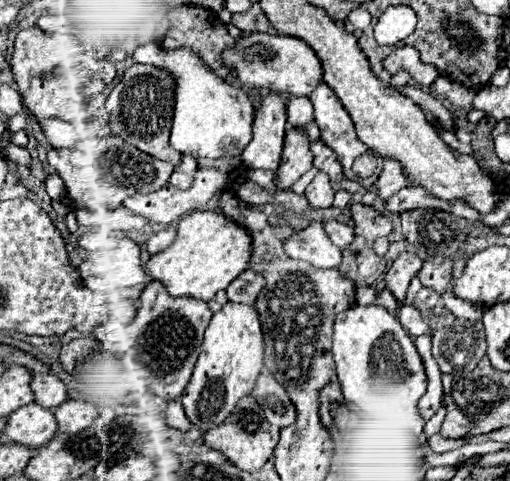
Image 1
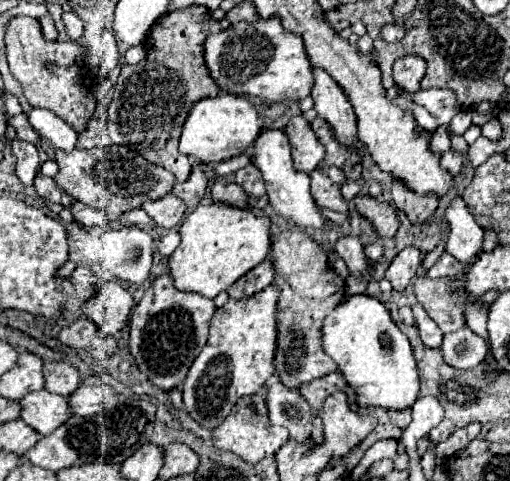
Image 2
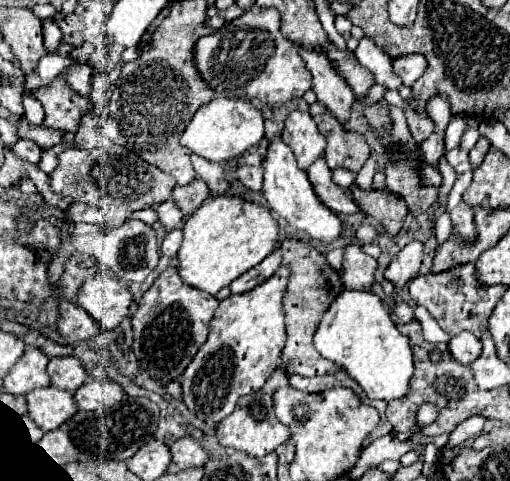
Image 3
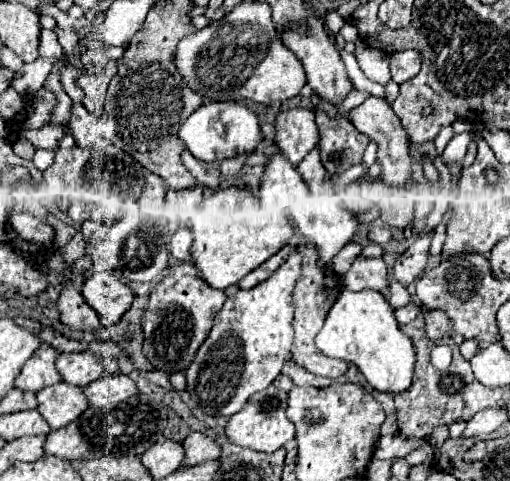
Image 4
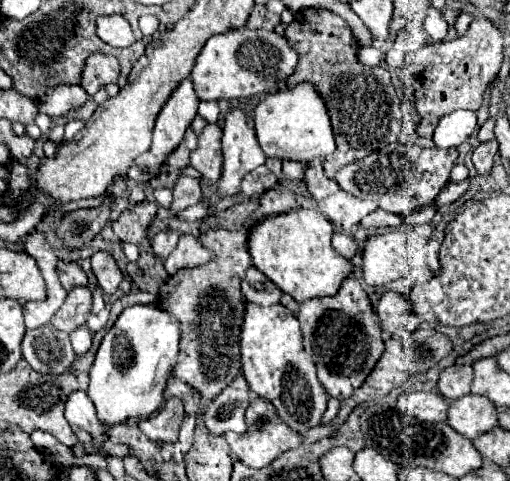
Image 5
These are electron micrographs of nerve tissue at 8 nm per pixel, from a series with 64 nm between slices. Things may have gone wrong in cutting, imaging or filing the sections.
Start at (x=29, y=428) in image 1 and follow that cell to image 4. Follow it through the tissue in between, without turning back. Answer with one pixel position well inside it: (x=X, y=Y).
(x=61, y=403)

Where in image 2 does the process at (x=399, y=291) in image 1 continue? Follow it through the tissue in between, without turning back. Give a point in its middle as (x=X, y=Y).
(x=406, y=263)

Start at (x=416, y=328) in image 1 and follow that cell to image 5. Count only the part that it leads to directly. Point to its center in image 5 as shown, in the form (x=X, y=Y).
(x=96, y=321)

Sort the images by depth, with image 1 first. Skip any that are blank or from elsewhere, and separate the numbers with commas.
1, 5, 2, 3, 4

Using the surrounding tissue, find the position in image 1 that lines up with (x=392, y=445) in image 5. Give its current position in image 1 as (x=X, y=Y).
(x=118, y=449)

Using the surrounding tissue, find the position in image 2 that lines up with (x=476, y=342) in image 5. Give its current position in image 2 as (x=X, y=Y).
(x=33, y=342)

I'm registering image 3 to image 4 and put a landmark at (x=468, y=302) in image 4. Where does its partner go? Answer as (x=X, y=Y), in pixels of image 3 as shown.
(x=462, y=302)

